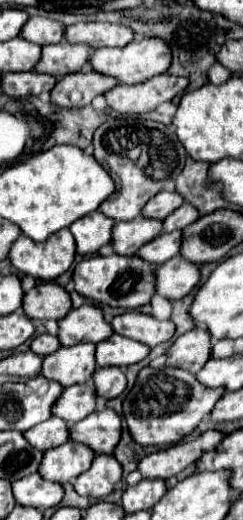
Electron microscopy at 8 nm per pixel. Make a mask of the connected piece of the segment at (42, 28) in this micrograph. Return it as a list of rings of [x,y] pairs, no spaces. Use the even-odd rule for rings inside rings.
[[[33,16],[25,22],[25,26],[21,28],[21,38],[45,46],[45,44],[55,44],[61,42],[65,36],[63,26],[57,20],[51,18],[41,18],[41,16]]]

